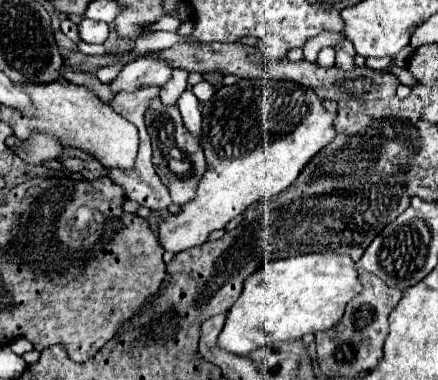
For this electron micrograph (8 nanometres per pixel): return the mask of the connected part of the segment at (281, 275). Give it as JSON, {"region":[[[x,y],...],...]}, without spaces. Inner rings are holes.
{"region":[[[310,253],[270,261],[246,279],[242,295],[228,311],[226,325],[218,337],[218,347],[248,357],[258,347],[276,341],[328,331],[342,319],[346,303],[360,291],[356,263],[350,257],[338,253]]]}

